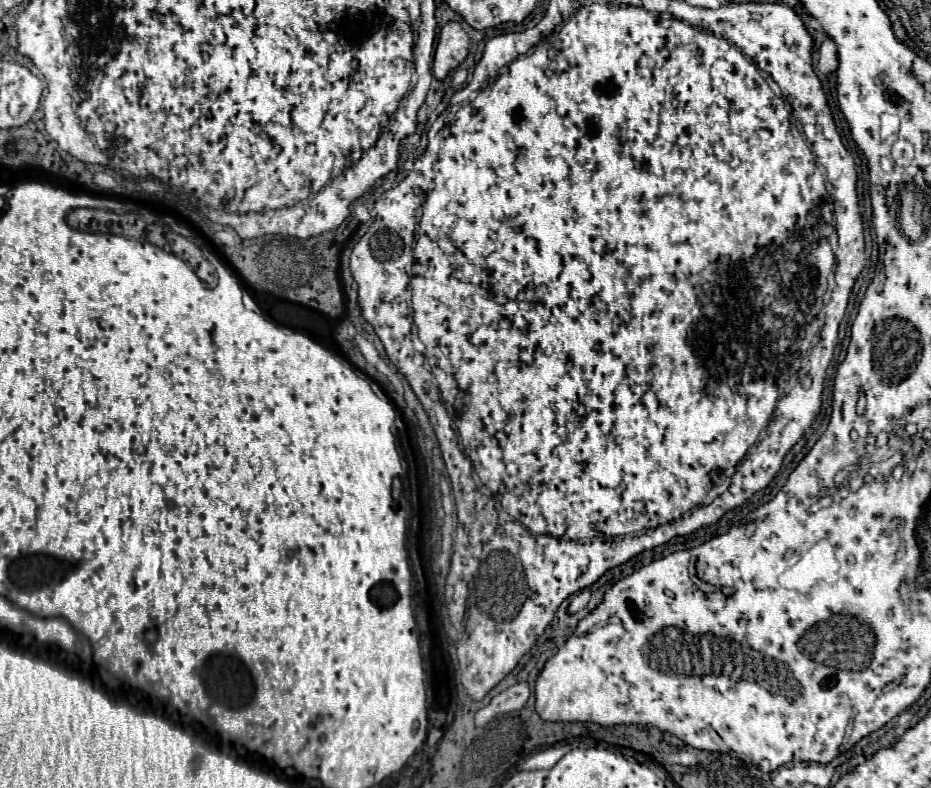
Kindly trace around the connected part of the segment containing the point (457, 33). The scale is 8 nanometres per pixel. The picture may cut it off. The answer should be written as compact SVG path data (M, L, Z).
M448 22L438 36L436 54L434 54L432 72L438 80L444 80L466 56L470 50L470 38L458 22Z

